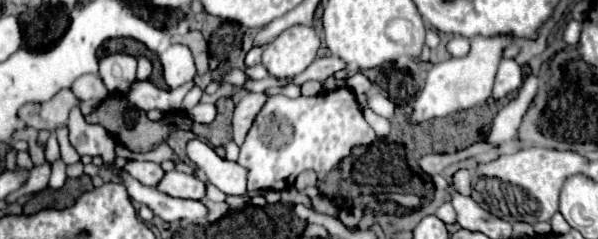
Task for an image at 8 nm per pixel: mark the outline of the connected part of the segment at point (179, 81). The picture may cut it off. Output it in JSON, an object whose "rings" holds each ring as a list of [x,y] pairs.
{"rings":[[[171,45],[167,51],[163,51],[159,55],[159,59],[161,59],[161,65],[163,65],[165,83],[171,89],[181,87],[183,83],[187,83],[195,77],[193,55],[185,45]]]}

